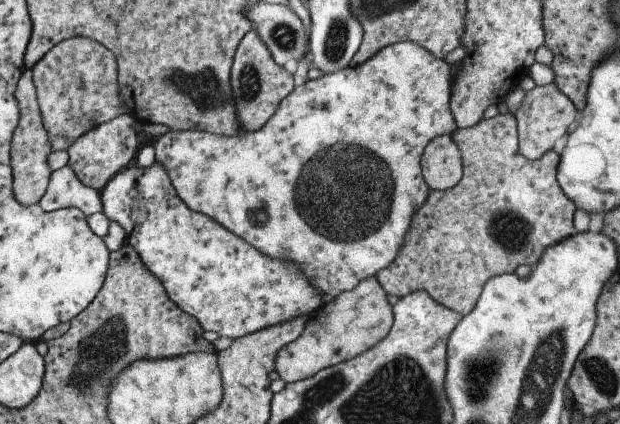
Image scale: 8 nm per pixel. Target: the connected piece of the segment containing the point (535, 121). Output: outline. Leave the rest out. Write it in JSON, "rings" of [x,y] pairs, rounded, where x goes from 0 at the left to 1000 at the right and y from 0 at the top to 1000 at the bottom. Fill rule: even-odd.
{"rings":[[[890,196],[879,203],[865,203],[847,219],[845,233],[831,262],[834,281],[834,316],[837,354],[853,377],[866,377],[892,351],[900,328],[906,328],[934,283],[931,252]]]}

